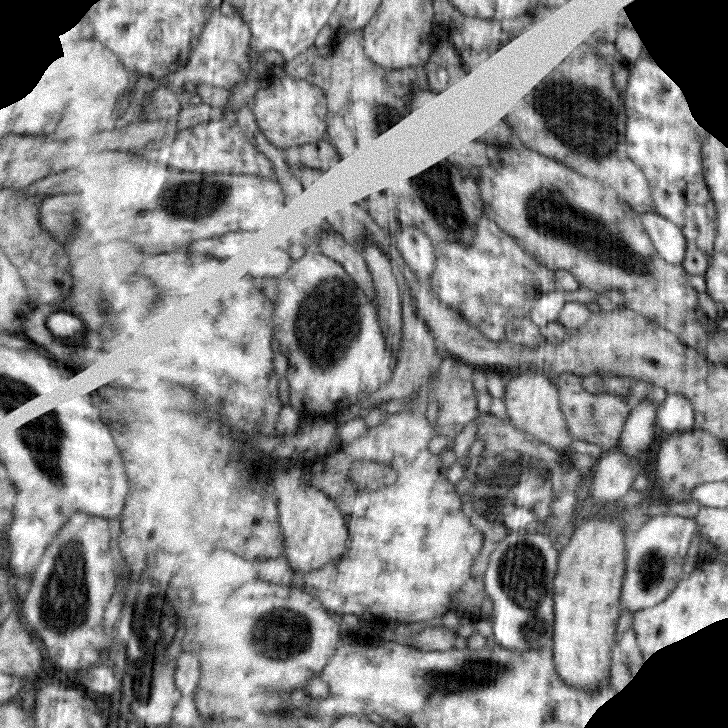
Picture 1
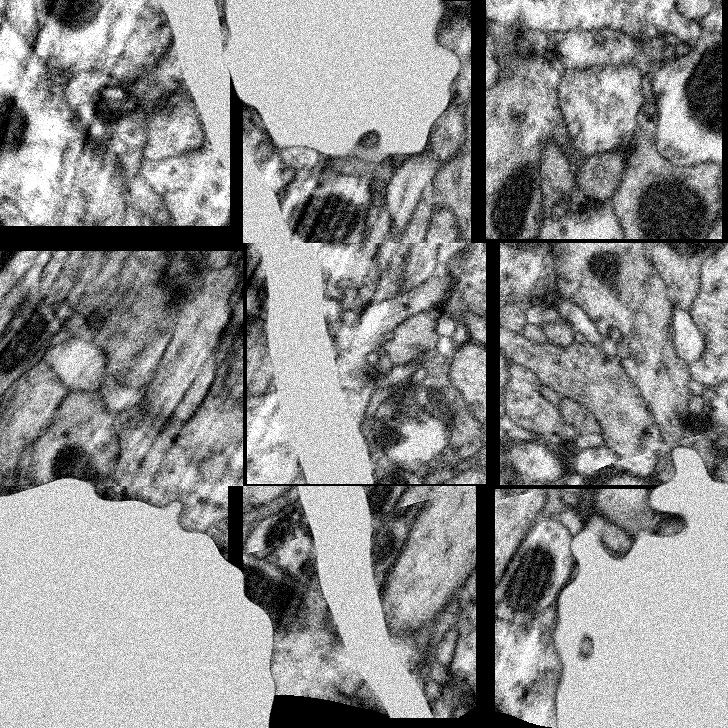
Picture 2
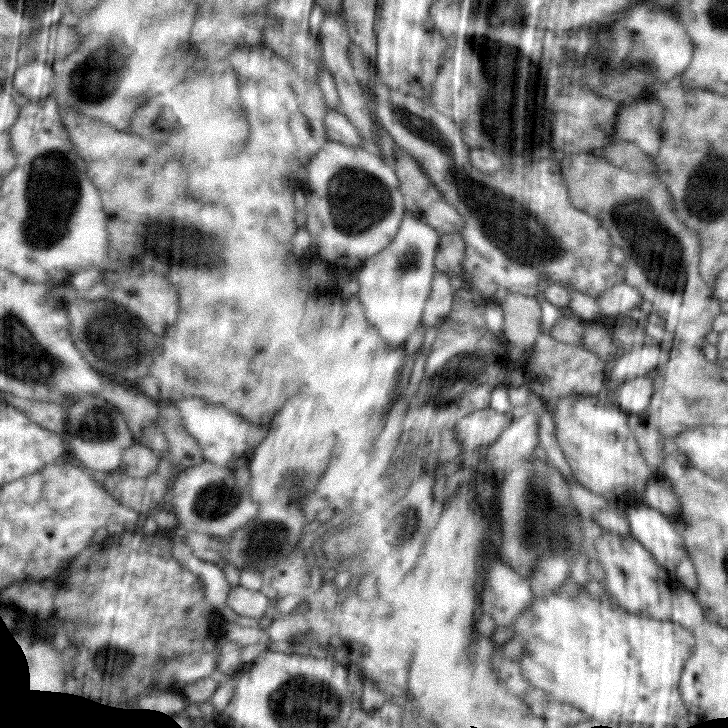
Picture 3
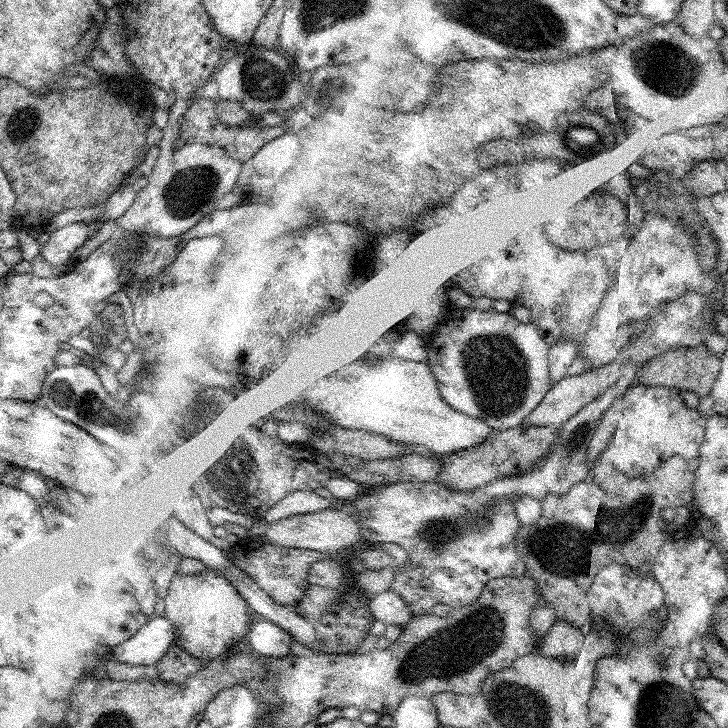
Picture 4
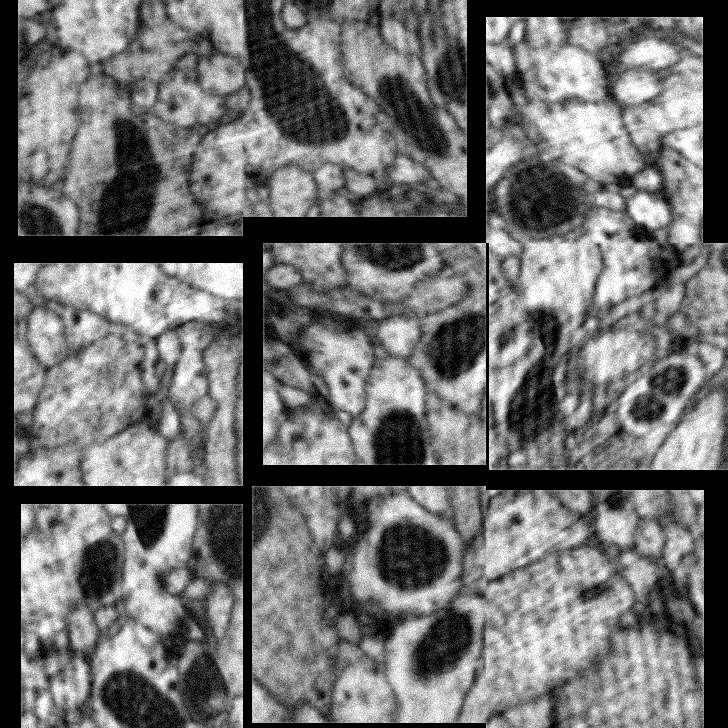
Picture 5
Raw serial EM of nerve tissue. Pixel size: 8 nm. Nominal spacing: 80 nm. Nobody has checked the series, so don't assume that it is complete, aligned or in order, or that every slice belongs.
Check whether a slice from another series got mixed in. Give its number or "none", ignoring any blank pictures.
none

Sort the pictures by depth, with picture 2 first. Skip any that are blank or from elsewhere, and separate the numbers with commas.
2, 1, 4, 3, 5

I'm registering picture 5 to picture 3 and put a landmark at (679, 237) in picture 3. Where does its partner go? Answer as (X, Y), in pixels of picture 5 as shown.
(437, 109)

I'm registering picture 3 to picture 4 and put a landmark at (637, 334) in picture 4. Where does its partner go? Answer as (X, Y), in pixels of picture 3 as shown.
(335, 44)

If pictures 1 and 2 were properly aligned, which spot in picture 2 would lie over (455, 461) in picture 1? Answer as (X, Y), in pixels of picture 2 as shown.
(387, 378)

